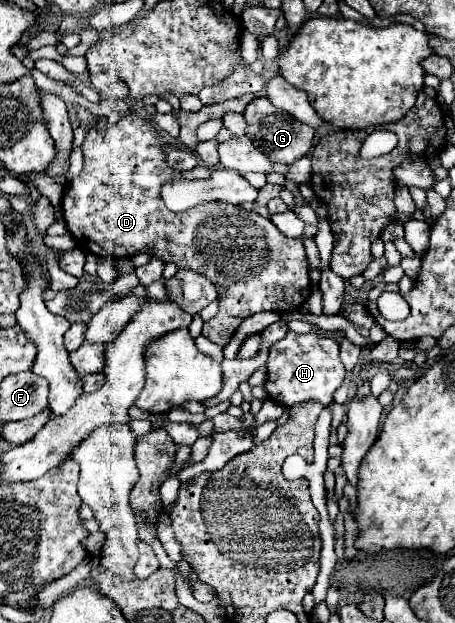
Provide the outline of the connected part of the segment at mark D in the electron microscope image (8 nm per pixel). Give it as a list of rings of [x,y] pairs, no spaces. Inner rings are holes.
[[[76,104],[74,108],[78,110],[76,112],[78,122],[82,126],[88,126],[88,134],[82,144],[84,168],[78,178],[66,184],[62,214],[70,234],[76,238],[80,246],[98,244],[98,248],[82,248],[84,252],[104,250],[104,256],[132,258],[144,250],[152,254],[152,258],[160,258],[162,262],[174,262],[178,268],[184,266],[208,276],[218,288],[220,312],[212,320],[204,322],[202,336],[222,348],[230,342],[232,334],[236,332],[236,328],[244,318],[264,310],[274,310],[274,312],[288,312],[290,308],[296,310],[308,300],[310,278],[308,278],[308,262],[302,240],[286,238],[272,224],[270,218],[264,218],[258,212],[246,212],[244,208],[228,202],[204,202],[184,212],[168,210],[164,206],[164,200],[160,198],[160,188],[164,186],[164,182],[172,178],[188,178],[188,180],[208,178],[212,176],[212,168],[204,164],[194,166],[190,170],[172,168],[166,162],[166,150],[160,144],[160,130],[138,114],[124,116],[110,126],[106,120],[92,114],[84,106]]]

